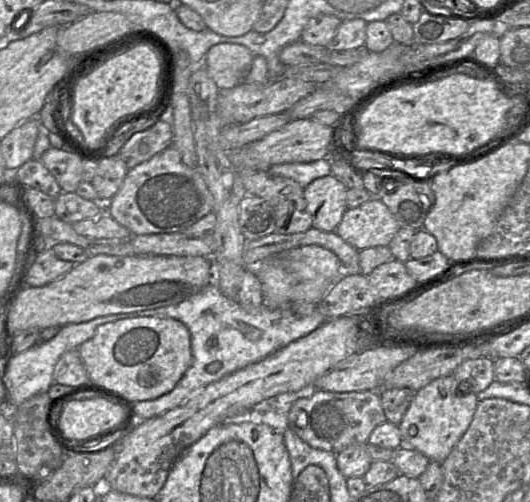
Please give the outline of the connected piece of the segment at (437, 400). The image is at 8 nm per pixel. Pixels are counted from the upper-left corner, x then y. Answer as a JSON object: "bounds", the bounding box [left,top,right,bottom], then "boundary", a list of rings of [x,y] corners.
{"bounds":[399,375,477,463],"boundary":[[[453,375],[433,380],[416,391],[399,424],[402,445],[421,452],[430,461],[442,463],[467,431],[477,405],[477,394],[459,392],[459,383]]]}

